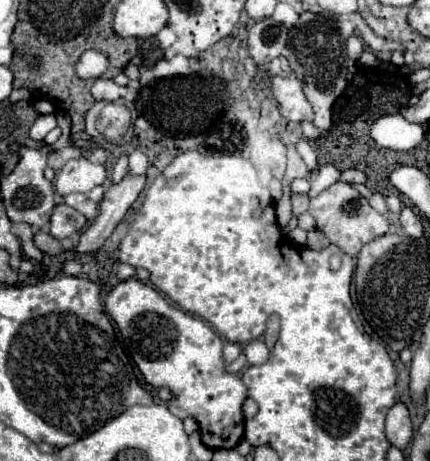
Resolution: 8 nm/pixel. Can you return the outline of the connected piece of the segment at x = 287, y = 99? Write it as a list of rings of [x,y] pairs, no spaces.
[[[276,76],[272,80],[272,92],[282,106],[282,116],[284,118],[288,118],[292,122],[302,122],[302,120],[312,120],[314,118],[312,106],[308,104],[308,100],[304,96],[298,78]]]

